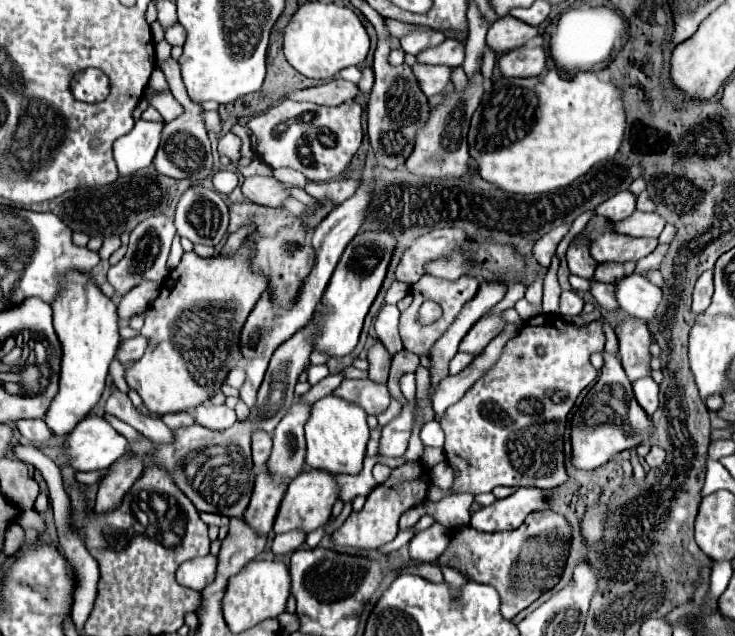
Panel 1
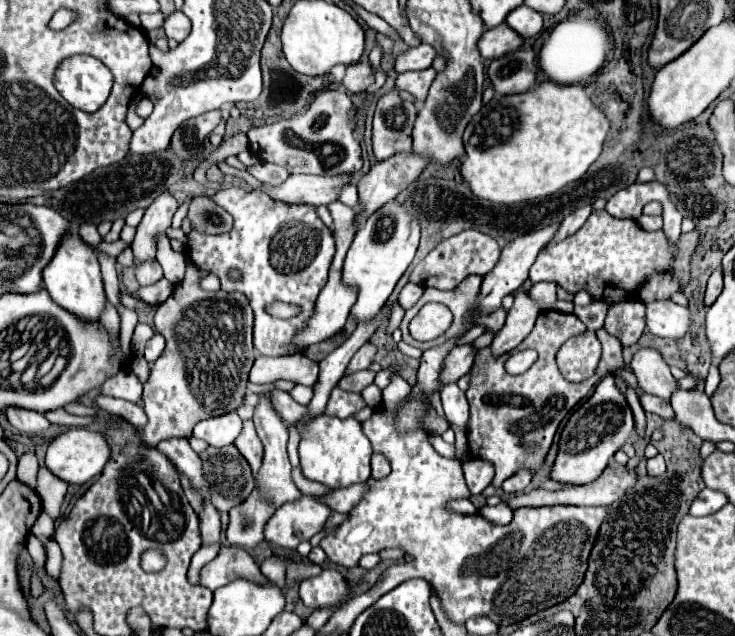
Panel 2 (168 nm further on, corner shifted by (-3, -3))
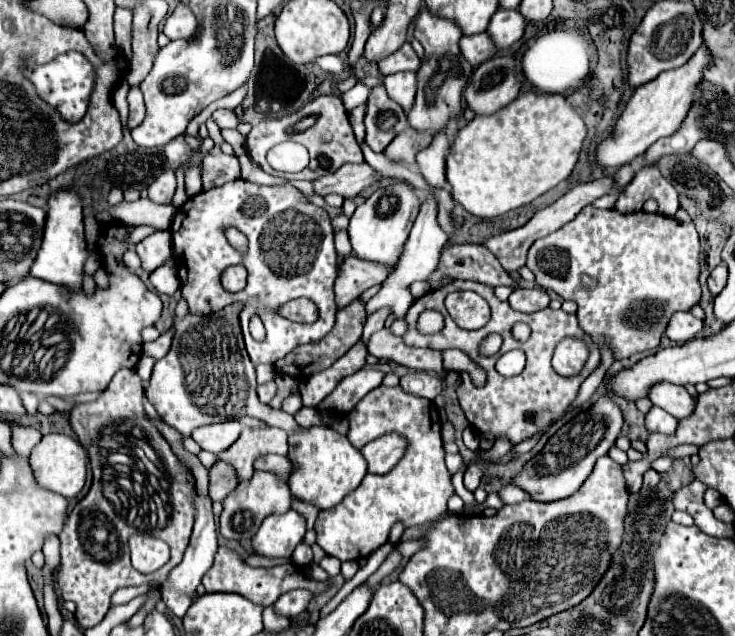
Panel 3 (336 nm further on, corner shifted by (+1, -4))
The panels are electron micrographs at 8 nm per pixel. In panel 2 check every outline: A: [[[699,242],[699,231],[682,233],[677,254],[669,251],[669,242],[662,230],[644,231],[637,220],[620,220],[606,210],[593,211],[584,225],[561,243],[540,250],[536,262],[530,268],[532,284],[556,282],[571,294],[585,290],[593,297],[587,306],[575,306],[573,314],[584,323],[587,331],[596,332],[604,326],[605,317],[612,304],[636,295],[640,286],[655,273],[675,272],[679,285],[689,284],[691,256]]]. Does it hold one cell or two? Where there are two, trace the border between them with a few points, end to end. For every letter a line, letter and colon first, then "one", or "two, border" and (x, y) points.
A: one

